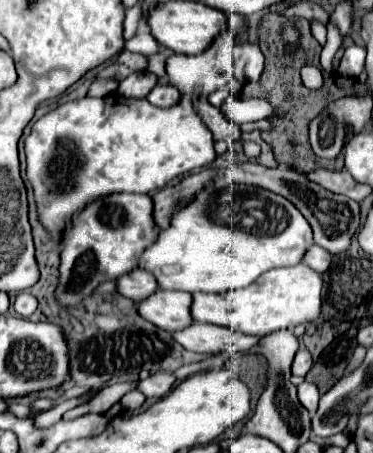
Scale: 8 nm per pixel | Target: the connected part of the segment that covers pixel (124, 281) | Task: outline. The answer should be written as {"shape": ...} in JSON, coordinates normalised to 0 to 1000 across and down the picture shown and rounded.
{"shape":[[[357,596],[357,605],[340,605],[330,614],[319,614],[314,636],[330,653],[378,667],[383,658],[399,658],[405,649],[416,649],[426,640],[421,618],[410,614],[405,600],[394,596]]]}

